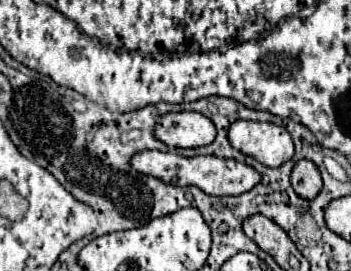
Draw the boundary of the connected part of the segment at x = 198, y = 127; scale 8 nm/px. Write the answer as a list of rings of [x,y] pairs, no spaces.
[[[167,112],[155,124],[155,138],[175,148],[207,146],[215,134],[213,122],[199,112]]]

